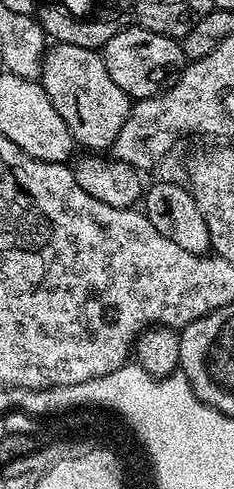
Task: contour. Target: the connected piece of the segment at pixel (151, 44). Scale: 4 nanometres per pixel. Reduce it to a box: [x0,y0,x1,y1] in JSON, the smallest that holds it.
[101,25,184,100]

